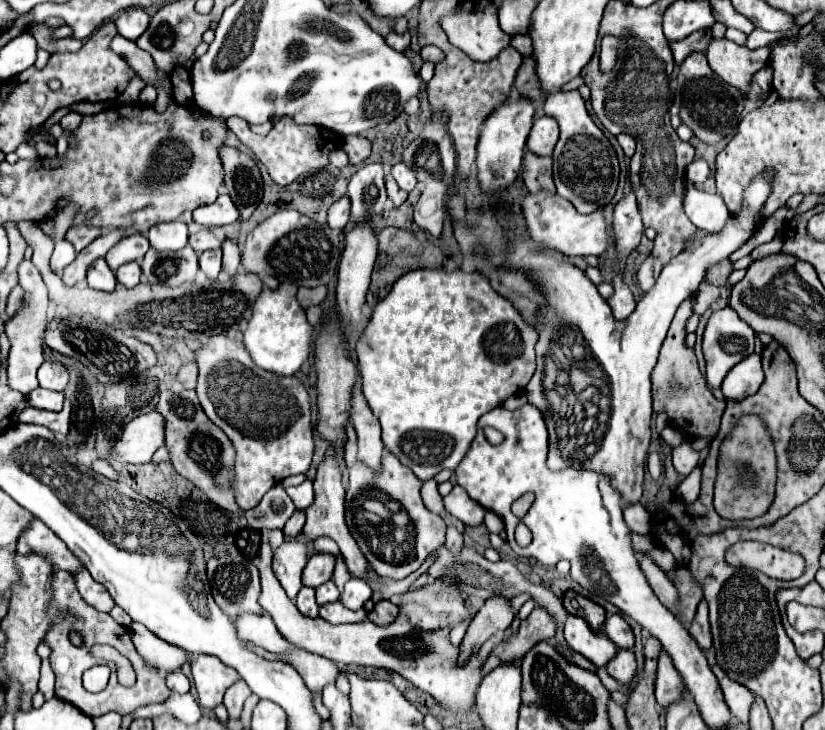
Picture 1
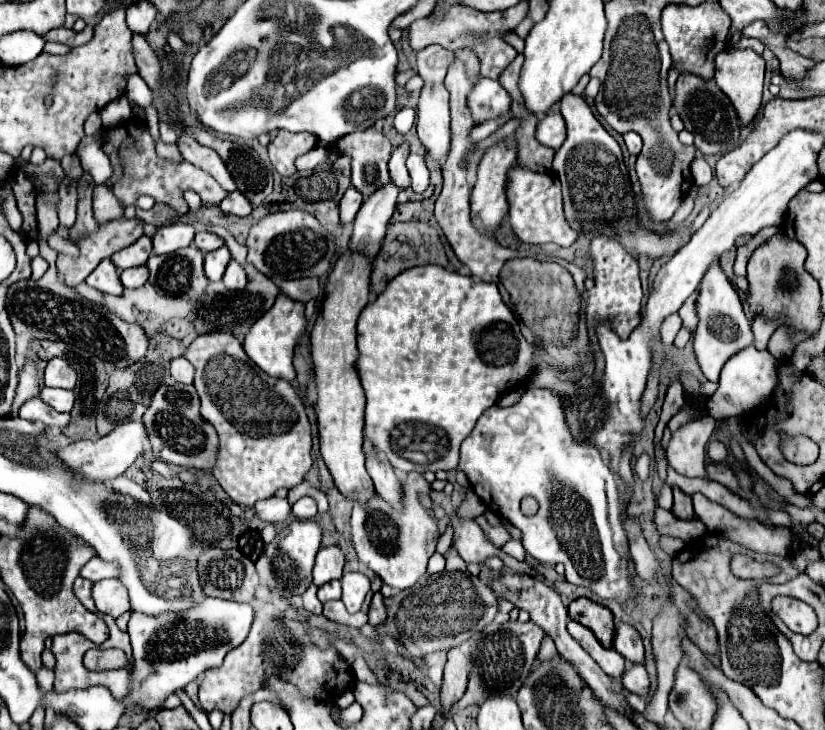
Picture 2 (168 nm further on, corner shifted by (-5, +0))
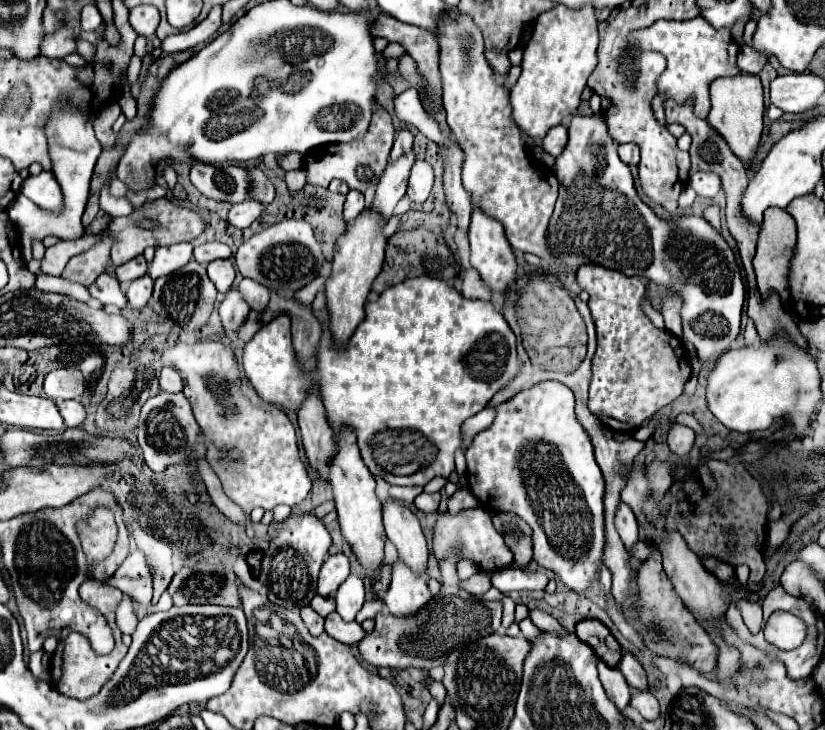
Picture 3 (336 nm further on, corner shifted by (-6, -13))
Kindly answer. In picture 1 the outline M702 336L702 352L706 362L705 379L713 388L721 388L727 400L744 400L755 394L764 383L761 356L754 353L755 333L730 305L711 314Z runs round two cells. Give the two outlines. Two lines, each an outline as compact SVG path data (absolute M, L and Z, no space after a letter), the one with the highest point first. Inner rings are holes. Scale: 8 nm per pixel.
M730 305L718 309L711 314L704 328L702 336L702 352L706 362L705 379L707 384L713 388L721 388L721 384L730 369L734 368L738 362L744 360L746 356L754 353L755 333L746 322L743 322L738 313L730 308Z
M755 353L749 354L728 371L721 384L722 394L727 400L744 400L758 392L764 379L761 356Z

